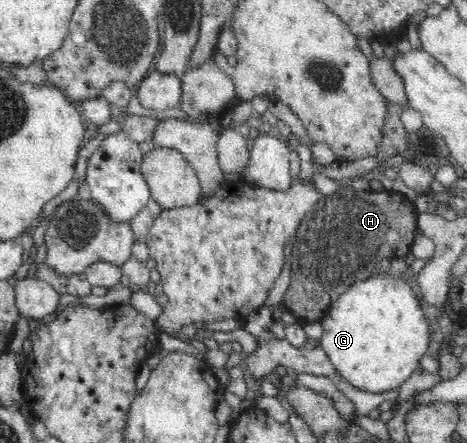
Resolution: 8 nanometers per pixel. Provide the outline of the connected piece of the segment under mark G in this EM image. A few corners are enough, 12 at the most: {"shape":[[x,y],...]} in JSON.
{"shape":[[408,275],[355,283],[318,346],[356,389],[396,389],[428,349]]}

